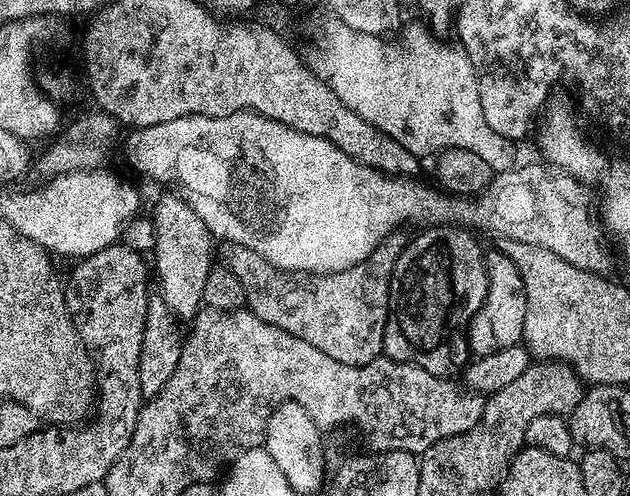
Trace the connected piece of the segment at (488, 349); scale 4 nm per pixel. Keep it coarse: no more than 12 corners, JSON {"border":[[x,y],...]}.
{"border":[[486,261],[487,300],[475,314],[476,356],[516,346],[527,308],[517,265]]}

